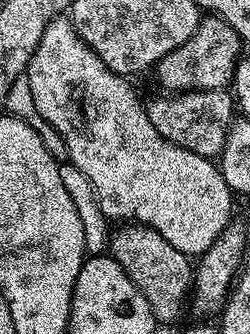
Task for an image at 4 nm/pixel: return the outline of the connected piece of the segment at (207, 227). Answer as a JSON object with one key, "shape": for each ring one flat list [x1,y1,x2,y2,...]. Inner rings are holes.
{"shape":[[70,16,55,17,49,23,49,27,45,27,45,35,41,35,41,43,37,43,37,51,29,63,25,76,29,83,29,91,33,91,33,103,37,103,37,111,41,115,41,119,46,124,53,126,61,135,61,139,65,139,69,161,75,164,92,183,101,211,108,219,115,223,147,225,153,231,157,231,157,235,161,235,161,239,169,239,169,243,173,243,173,247,177,247,177,251,187,254,192,259,202,257,205,251,209,251,209,247,213,247,215,240,218,239,233,220,233,214,231,214,233,194,229,183,225,183,218,164,210,157,202,157,185,147,175,145,172,141,166,141,157,131,157,127,153,127,144,102,139,102,139,97,135,94,134,87,127,82,130,80,124,74,114,73,112,69,105,67,105,63,101,63,99,56,83,42,81,35,77,35,75,24,71,22]]}

